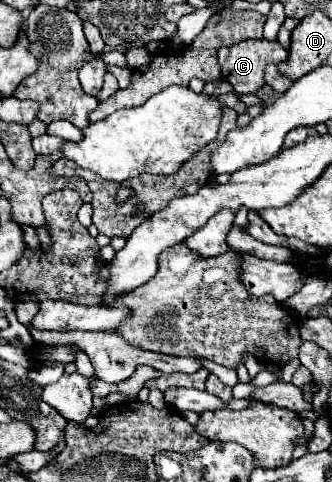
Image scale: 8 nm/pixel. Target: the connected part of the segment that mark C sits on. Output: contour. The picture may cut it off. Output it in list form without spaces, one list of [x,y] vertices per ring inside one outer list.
[[[248,39],[248,41],[242,41],[242,43],[236,43],[236,45],[230,45],[230,47],[222,47],[218,51],[218,63],[222,67],[222,79],[226,79],[232,87],[234,87],[234,93],[238,95],[244,95],[244,93],[256,93],[262,85],[264,85],[264,69],[270,65],[270,63],[282,63],[288,59],[288,51],[278,43],[270,43],[266,39]]]

